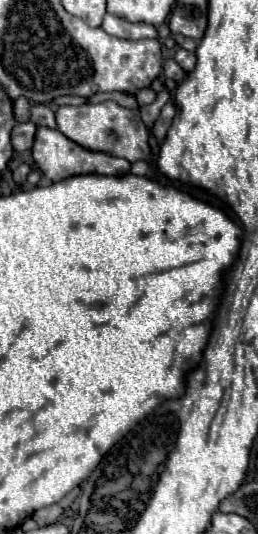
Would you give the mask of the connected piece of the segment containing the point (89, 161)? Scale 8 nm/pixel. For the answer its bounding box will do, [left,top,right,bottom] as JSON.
[32,126,130,182]

